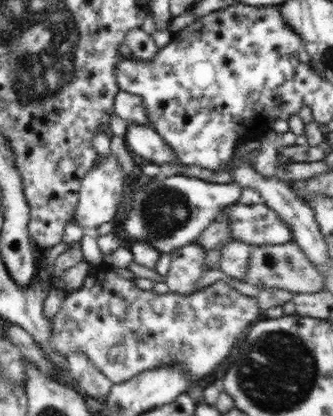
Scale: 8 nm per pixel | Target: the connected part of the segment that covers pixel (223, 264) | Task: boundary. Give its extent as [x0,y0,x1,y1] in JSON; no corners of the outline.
[218,239,252,281]

